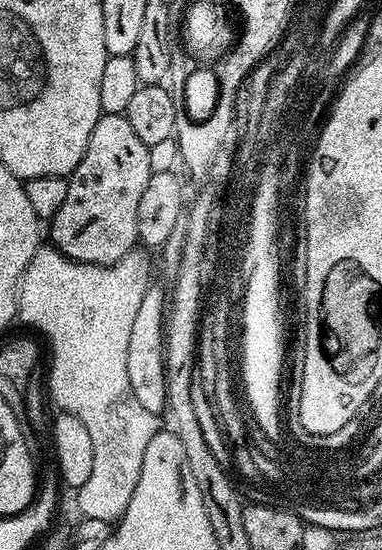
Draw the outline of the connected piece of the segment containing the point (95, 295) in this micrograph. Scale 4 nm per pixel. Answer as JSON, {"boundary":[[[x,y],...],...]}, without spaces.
{"boundary":[[[42,244],[32,256],[26,271],[22,273],[22,284],[18,288],[18,318],[26,321],[30,326],[35,326],[40,333],[46,334],[51,348],[54,349],[54,363],[50,366],[50,394],[54,397],[55,404],[59,406],[57,409],[67,414],[75,414],[80,420],[80,424],[84,424],[84,428],[88,428],[88,437],[92,440],[92,476],[76,490],[79,515],[82,518],[104,520],[111,524],[117,523],[128,508],[128,500],[132,500],[132,492],[136,492],[136,484],[140,480],[140,468],[144,464],[144,448],[148,448],[152,436],[157,434],[160,429],[159,415],[148,412],[148,408],[142,407],[140,400],[136,400],[136,396],[132,396],[132,384],[128,384],[128,336],[132,333],[132,323],[140,308],[140,300],[144,300],[144,292],[152,285],[150,258],[145,253],[149,254],[145,249],[135,248],[129,250],[116,264],[97,266],[96,264],[73,262],[71,258],[66,258],[59,250],[54,249],[53,245]]]}

